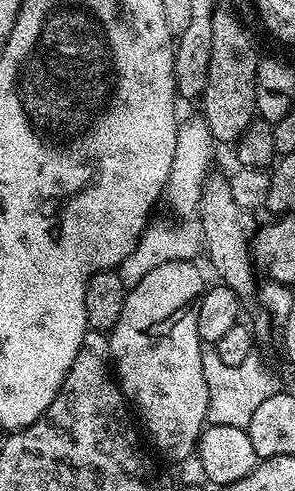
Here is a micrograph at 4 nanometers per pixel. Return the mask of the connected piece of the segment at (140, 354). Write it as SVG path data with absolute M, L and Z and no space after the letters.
M184 259L156 265L152 273L147 273L135 287L127 290L124 309L120 309L120 317L108 335L112 367L123 395L132 404L140 423L142 418L141 426L144 431L146 426L148 439L150 434L151 441L173 461L188 459L195 454L209 413L209 389L201 365L204 344L196 329L196 313L200 313L198 300L204 290L198 265Z

